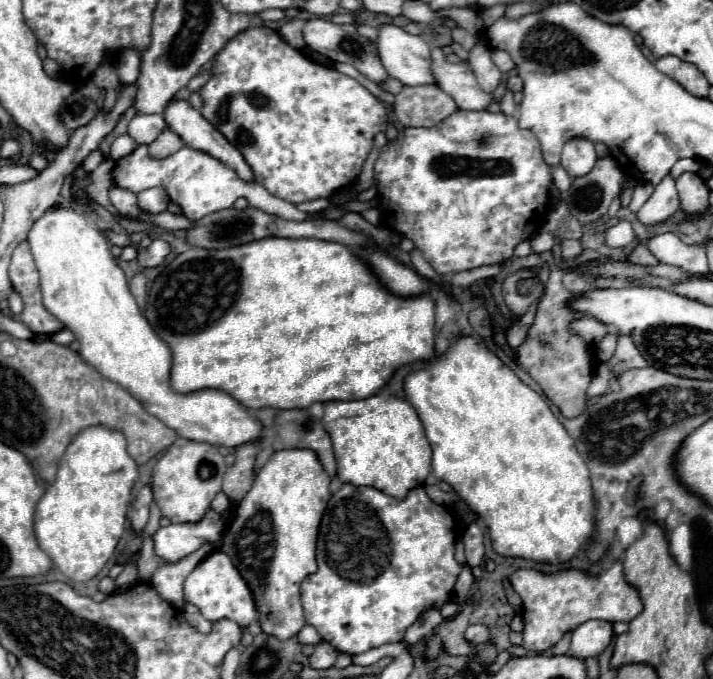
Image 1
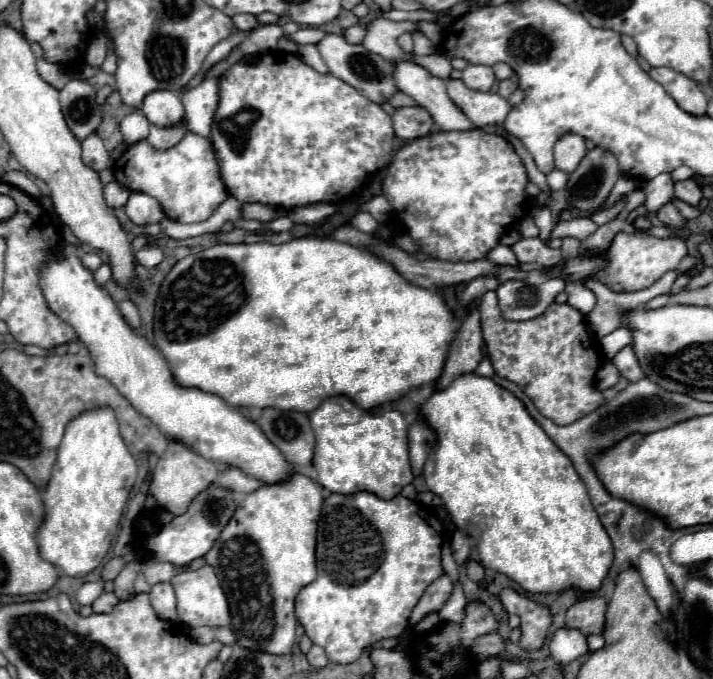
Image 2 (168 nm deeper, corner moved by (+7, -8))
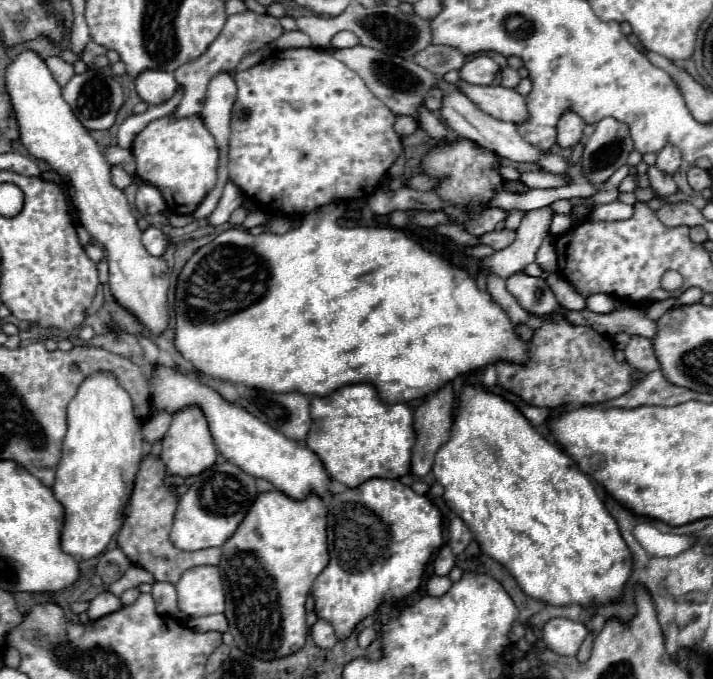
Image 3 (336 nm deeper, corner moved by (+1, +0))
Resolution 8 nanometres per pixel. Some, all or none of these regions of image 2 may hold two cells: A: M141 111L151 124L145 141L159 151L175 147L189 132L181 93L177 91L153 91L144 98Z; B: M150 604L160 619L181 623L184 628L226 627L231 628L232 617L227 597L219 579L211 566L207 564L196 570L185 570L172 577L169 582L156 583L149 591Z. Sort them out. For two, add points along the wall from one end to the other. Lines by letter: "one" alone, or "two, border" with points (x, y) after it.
A: two, border (184, 123), (181, 122), (174, 126), (162, 127), (154, 124), (151, 125)
B: two, border (169, 581), (176, 599), (177, 622)

